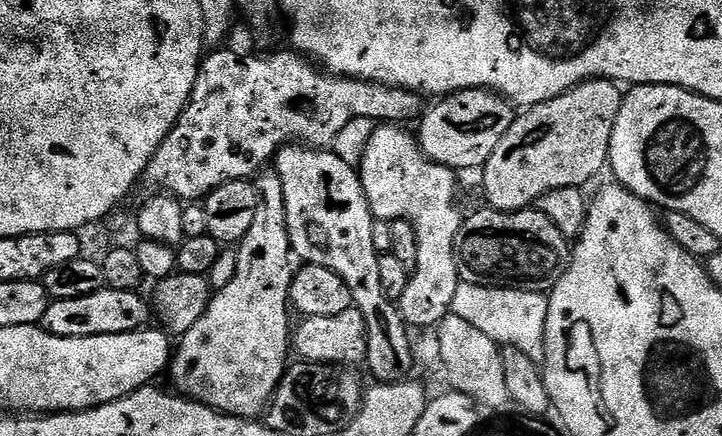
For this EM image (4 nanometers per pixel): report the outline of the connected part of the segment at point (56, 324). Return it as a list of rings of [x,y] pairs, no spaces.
[[[105,286],[102,291],[86,294],[86,298],[66,298],[49,303],[42,321],[45,332],[62,338],[82,338],[83,336],[105,336],[106,334],[126,334],[149,327],[150,304],[140,297],[139,291],[127,292]]]

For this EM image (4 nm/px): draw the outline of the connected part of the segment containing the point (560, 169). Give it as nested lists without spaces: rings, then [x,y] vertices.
[[[588,80],[585,84],[574,86],[569,92],[563,92],[558,98],[547,100],[541,104],[536,104],[533,108],[527,109],[524,116],[517,115],[513,119],[510,130],[506,130],[506,134],[502,134],[502,142],[498,142],[498,146],[494,146],[494,154],[490,154],[490,158],[484,163],[483,171],[488,172],[488,181],[484,184],[484,196],[487,207],[495,208],[497,212],[520,212],[523,208],[533,207],[546,194],[550,194],[554,190],[562,190],[563,188],[579,188],[583,189],[584,184],[588,184],[600,171],[605,171],[608,164],[608,151],[610,150],[610,138],[614,134],[614,122],[618,118],[618,110],[622,106],[625,93],[620,92],[621,85],[614,80]]]

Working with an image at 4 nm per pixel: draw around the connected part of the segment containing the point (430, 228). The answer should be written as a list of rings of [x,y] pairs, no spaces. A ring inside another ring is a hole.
[[[387,122],[381,123],[370,134],[370,142],[366,142],[366,150],[358,165],[362,190],[366,194],[366,202],[370,206],[373,217],[377,220],[405,220],[414,226],[414,234],[418,234],[418,262],[408,277],[408,285],[398,301],[400,317],[405,325],[416,328],[435,329],[451,313],[454,302],[454,290],[462,283],[458,274],[458,266],[454,262],[454,238],[462,223],[462,215],[456,209],[456,176],[451,168],[436,164],[424,156],[417,137],[403,132],[403,127]]]

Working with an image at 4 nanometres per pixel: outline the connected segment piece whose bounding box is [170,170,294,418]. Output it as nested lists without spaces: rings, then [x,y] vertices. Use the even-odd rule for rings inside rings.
[[[264,170],[255,177],[256,197],[258,198],[258,206],[254,206],[254,223],[250,225],[250,230],[246,230],[246,238],[242,238],[238,247],[235,249],[236,269],[234,270],[234,278],[230,278],[230,282],[226,282],[226,286],[222,286],[222,290],[215,293],[211,297],[209,306],[202,318],[190,327],[188,333],[179,337],[178,347],[175,349],[170,365],[170,376],[172,372],[171,387],[175,389],[179,395],[196,401],[197,404],[204,404],[208,408],[213,408],[215,412],[222,412],[225,416],[242,416],[245,418],[256,418],[267,409],[272,402],[272,395],[275,394],[276,388],[280,385],[280,379],[284,376],[284,372],[290,366],[288,360],[288,352],[290,356],[290,324],[288,328],[288,312],[290,313],[290,301],[288,299],[288,291],[292,285],[292,277],[294,275],[294,253],[292,243],[288,237],[288,227],[286,226],[286,198],[282,194],[282,182],[280,176],[274,170]]]

